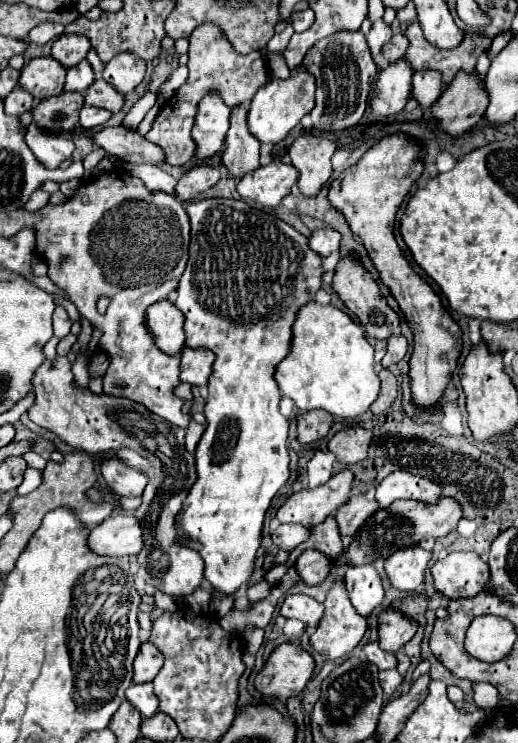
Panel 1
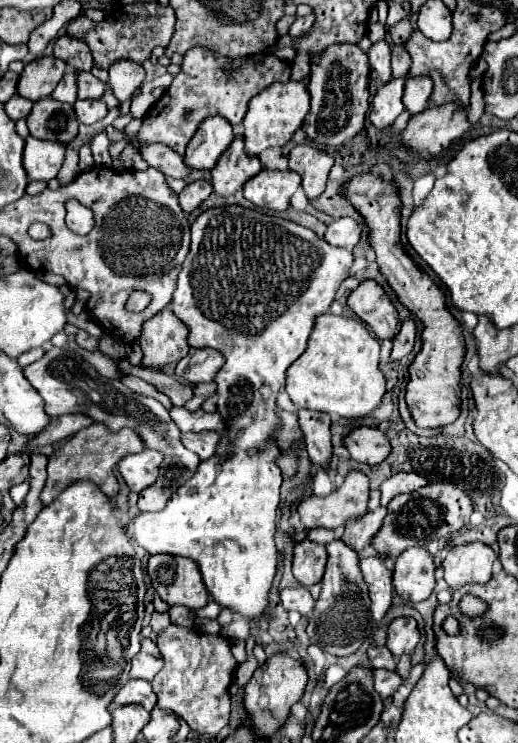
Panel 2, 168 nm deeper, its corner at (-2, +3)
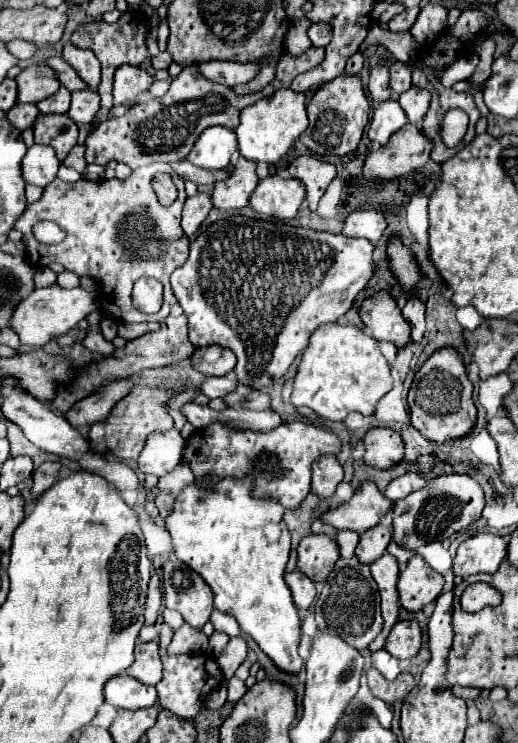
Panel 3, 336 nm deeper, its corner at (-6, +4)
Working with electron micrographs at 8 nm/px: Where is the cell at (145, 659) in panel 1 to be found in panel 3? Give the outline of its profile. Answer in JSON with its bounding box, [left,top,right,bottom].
[127,641,161,685]

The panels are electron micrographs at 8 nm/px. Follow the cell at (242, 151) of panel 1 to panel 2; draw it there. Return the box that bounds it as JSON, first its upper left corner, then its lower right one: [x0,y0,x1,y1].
[211,138,263,196]

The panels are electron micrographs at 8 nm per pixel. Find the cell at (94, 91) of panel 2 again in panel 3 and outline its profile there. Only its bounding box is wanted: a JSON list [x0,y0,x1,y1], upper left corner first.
[47,57,87,91]

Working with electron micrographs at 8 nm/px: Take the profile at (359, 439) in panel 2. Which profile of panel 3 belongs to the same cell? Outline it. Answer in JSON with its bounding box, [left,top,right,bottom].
[363,429,403,469]

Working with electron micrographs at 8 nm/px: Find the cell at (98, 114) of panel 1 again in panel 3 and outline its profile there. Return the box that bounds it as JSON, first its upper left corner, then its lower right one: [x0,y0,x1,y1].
[69,89,99,123]

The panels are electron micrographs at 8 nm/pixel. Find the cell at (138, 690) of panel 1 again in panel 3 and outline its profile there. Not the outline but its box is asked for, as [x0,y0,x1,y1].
[105,673,157,709]

